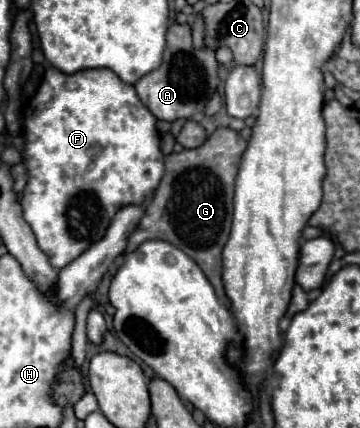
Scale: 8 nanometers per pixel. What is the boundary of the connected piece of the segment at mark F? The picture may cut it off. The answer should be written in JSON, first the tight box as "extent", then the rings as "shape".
{"extent":[21,68,163,270],"shape":[[[47,68],[45,70],[45,76],[43,76],[43,82],[35,94],[35,98],[31,100],[31,108],[27,108],[25,112],[25,160],[27,160],[27,172],[29,172],[29,182],[25,186],[25,192],[23,192],[23,200],[21,200],[21,206],[23,206],[23,218],[25,222],[31,226],[35,238],[37,238],[37,244],[39,248],[47,254],[49,258],[49,264],[55,268],[55,270],[61,270],[65,268],[71,260],[75,260],[83,250],[87,250],[87,246],[91,246],[91,242],[97,242],[111,218],[115,216],[115,212],[127,204],[141,204],[145,202],[147,196],[151,196],[151,192],[159,186],[161,182],[161,176],[163,176],[163,152],[161,152],[161,136],[155,128],[157,124],[157,118],[147,110],[147,106],[143,106],[141,102],[141,108],[139,108],[139,98],[135,94],[135,88],[131,84],[123,84],[121,78],[109,70],[109,68],[91,68],[91,70],[79,70],[75,74],[65,74],[57,68]]]}

